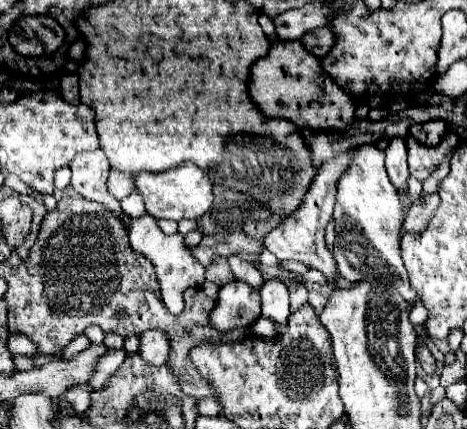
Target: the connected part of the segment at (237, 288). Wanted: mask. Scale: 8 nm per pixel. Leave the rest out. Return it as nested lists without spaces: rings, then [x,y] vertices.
[[[242,281],[224,285],[218,291],[218,301],[210,311],[210,327],[232,331],[250,327],[260,317],[260,293]]]

